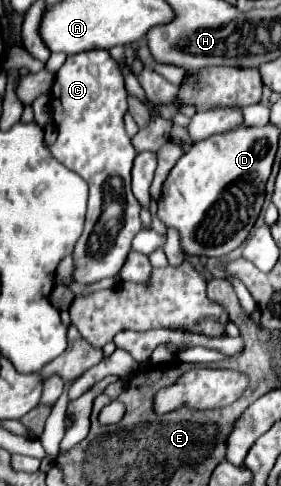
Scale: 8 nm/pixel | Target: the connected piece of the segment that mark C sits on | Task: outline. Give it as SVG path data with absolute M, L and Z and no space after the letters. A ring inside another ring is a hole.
M106 50L72 54L58 70L52 86L58 140L50 146L50 152L58 162L80 174L90 186L86 226L74 250L74 280L84 284L116 276L130 252L132 238L142 230L140 204L130 188L130 170L136 150L124 130L124 112L128 108L126 98L128 94L122 74L118 74L118 66ZM106 196L114 196L114 202L106 202ZM106 204L114 204L114 218L110 220L106 216Z

